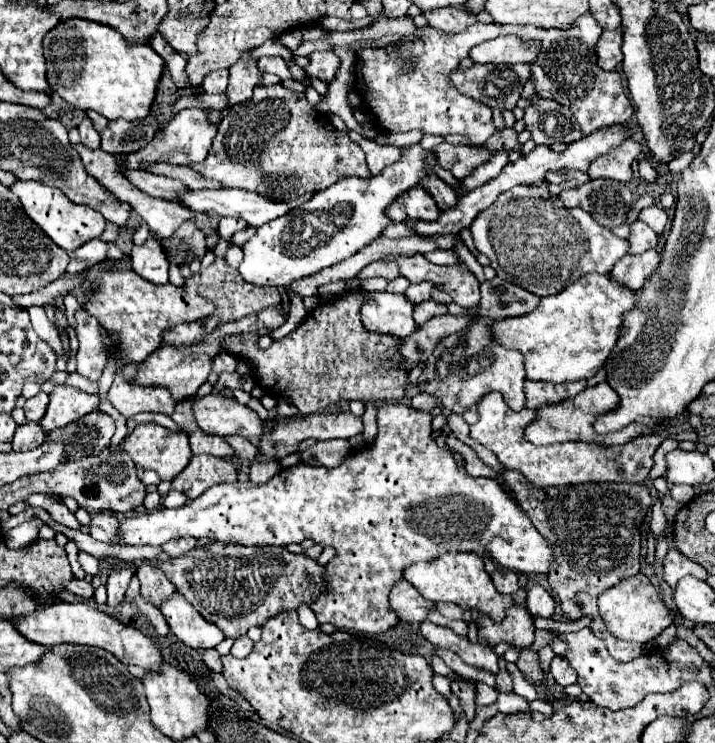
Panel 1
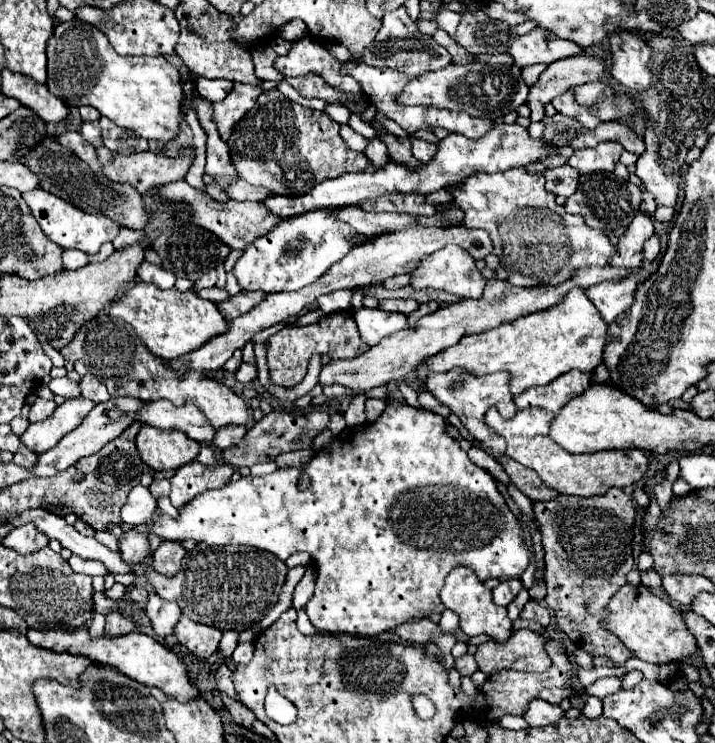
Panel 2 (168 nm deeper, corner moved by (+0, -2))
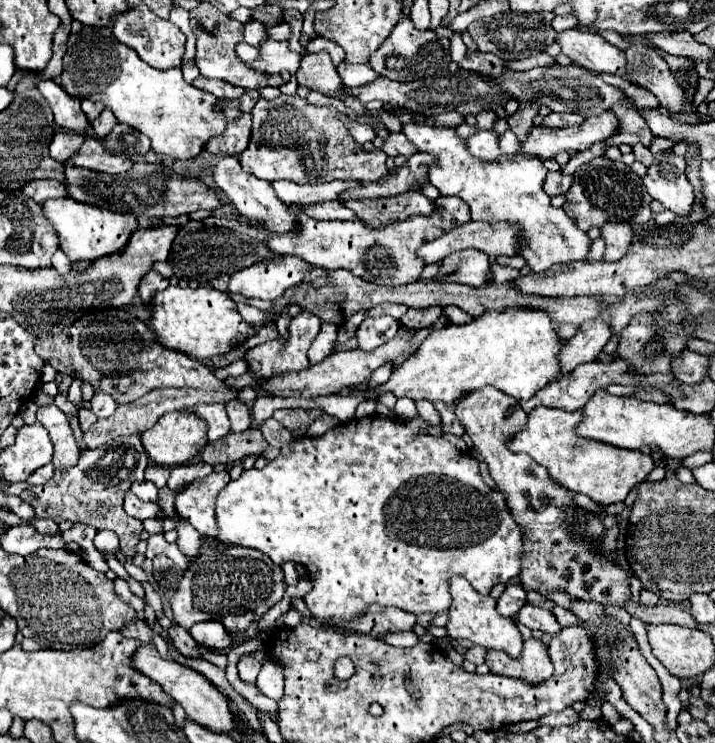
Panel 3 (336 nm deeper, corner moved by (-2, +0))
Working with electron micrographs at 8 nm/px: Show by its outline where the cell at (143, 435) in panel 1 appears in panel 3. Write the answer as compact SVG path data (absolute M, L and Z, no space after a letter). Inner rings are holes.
M173 411L173 413L163 415L149 431L145 431L141 435L141 441L143 441L147 455L157 465L165 465L165 467L187 463L189 459L197 457L203 451L203 447L207 445L203 419L195 419L195 415L191 415L189 411Z

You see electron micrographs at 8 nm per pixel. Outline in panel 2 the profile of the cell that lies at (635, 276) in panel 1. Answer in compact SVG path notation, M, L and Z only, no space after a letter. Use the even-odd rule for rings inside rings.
M633 273L621 281L593 285L585 293L587 293L589 301L593 301L593 305L601 313L603 321L607 321L607 325L609 325L619 313L629 309L629 305L633 303L637 285L639 285L639 275Z

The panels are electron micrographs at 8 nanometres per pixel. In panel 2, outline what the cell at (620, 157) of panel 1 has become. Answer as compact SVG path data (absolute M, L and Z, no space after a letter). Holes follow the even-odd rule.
M603 141L597 147L587 147L575 151L573 157L569 157L569 165L577 169L579 173L593 173L593 171L613 171L615 161L619 161L623 147L617 141Z

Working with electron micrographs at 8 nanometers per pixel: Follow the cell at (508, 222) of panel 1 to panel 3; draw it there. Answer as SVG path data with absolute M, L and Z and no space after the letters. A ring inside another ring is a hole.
M387 103L385 111L397 111L403 123L403 133L417 145L419 151L431 153L437 161L431 165L429 181L439 189L441 195L455 195L467 201L471 207L473 221L485 223L511 223L519 225L519 253L531 267L533 273L547 271L557 263L585 261L591 249L591 239L581 231L563 209L551 205L551 197L543 191L543 181L547 175L541 159L527 159L523 155L503 157L499 163L483 163L473 159L465 149L465 139L455 135L455 129L419 125L413 121L413 113Z

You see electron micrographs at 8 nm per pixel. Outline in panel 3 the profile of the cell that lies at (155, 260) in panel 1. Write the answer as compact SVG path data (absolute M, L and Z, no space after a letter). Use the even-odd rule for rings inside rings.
M149 271L139 285L139 297L143 303L147 303L147 299L151 299L151 295L155 291L163 291L169 287L169 279L165 279L163 275L159 275L157 271Z

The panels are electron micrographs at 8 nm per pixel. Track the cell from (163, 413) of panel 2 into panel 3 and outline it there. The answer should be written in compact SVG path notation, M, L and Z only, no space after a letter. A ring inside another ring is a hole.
M201 403L201 405L189 407L187 411L201 417L207 423L207 441L209 443L213 443L229 433L229 419L227 419L223 403L213 403L213 405Z

